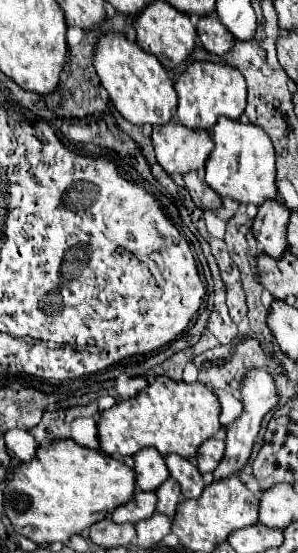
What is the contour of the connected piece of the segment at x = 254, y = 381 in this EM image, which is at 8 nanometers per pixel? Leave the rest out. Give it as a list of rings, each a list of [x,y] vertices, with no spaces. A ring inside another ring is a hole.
[[[252,368],[252,370],[246,374],[246,378],[244,378],[240,390],[242,390],[244,410],[242,410],[240,418],[238,418],[234,424],[226,426],[226,432],[228,432],[228,436],[226,436],[226,452],[224,452],[222,462],[220,462],[218,468],[214,470],[214,480],[216,480],[216,482],[238,474],[238,472],[246,466],[246,462],[248,462],[248,458],[250,458],[250,452],[252,452],[252,446],[254,446],[254,438],[256,438],[256,434],[258,434],[258,430],[260,430],[260,422],[262,422],[262,418],[264,418],[264,416],[276,406],[276,402],[278,402],[274,380],[272,380],[272,376],[270,376],[266,370],[256,370],[256,368]]]

